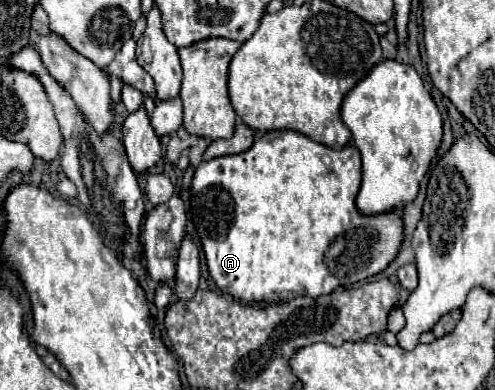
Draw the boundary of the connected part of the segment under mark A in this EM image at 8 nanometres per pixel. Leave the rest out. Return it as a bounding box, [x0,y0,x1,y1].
[190,131,404,303]

